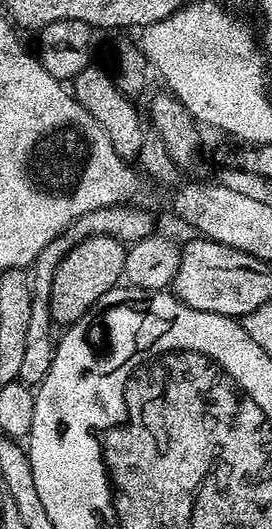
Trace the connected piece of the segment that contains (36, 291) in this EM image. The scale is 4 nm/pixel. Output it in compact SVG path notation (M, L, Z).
M122 202L112 204L109 208L91 210L77 219L67 231L43 246L41 252L34 258L31 265L31 287L33 289L33 301L31 302L31 322L27 325L27 350L23 354L17 379L30 386L40 385L43 378L47 378L47 370L51 370L53 350L55 347L55 325L49 313L49 299L51 298L51 282L59 262L68 253L70 248L79 240L86 240L89 236L110 236L122 242L142 240L154 235L153 216L144 212L141 208L132 208L132 203Z

